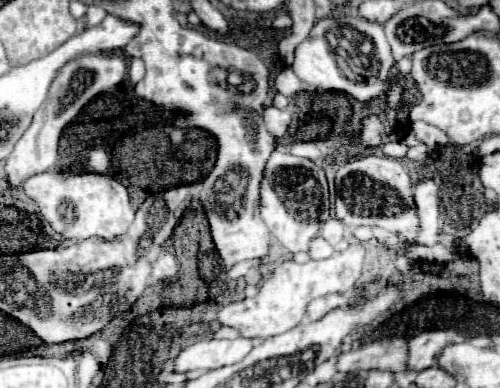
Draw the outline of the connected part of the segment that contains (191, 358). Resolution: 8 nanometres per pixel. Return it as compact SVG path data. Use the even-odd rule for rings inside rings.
M205 338L199 340L185 350L181 350L175 358L169 358L161 364L161 370L173 370L173 372L207 372L213 368L229 366L245 358L251 348L265 342L269 338L233 338L233 340L217 340L217 338Z

